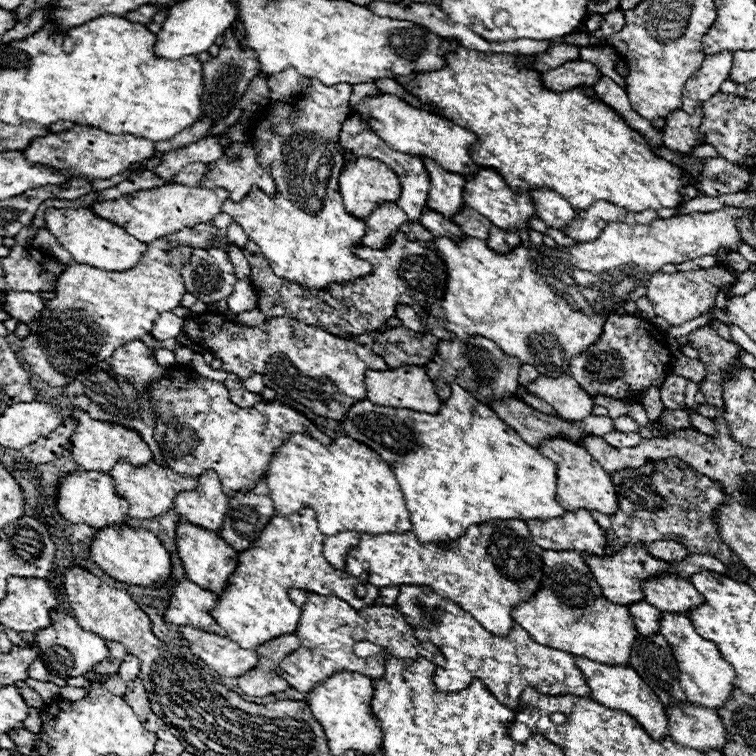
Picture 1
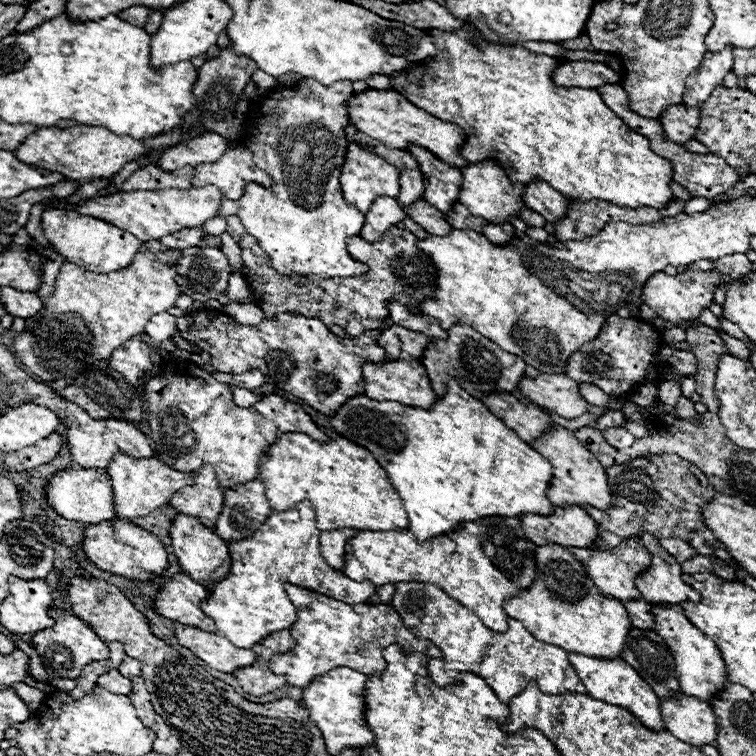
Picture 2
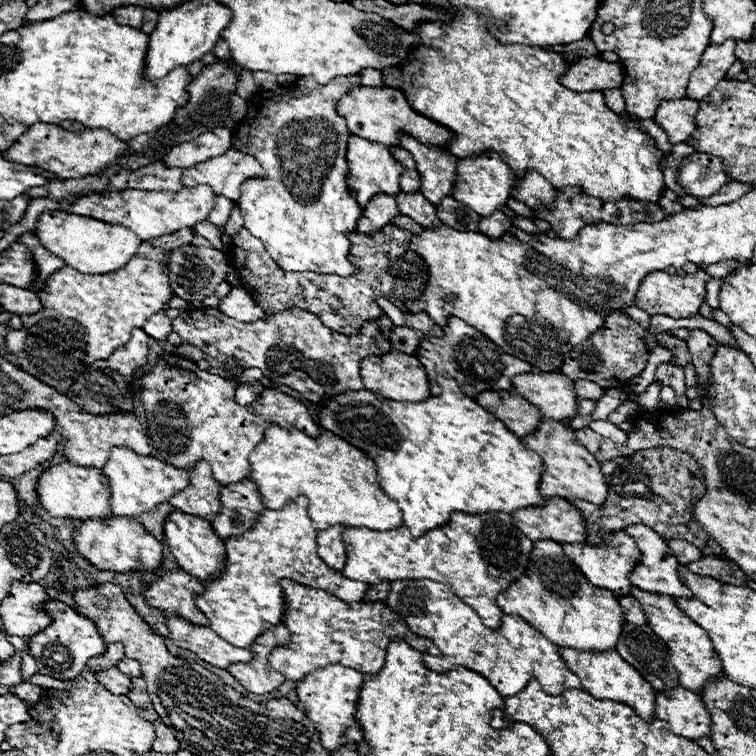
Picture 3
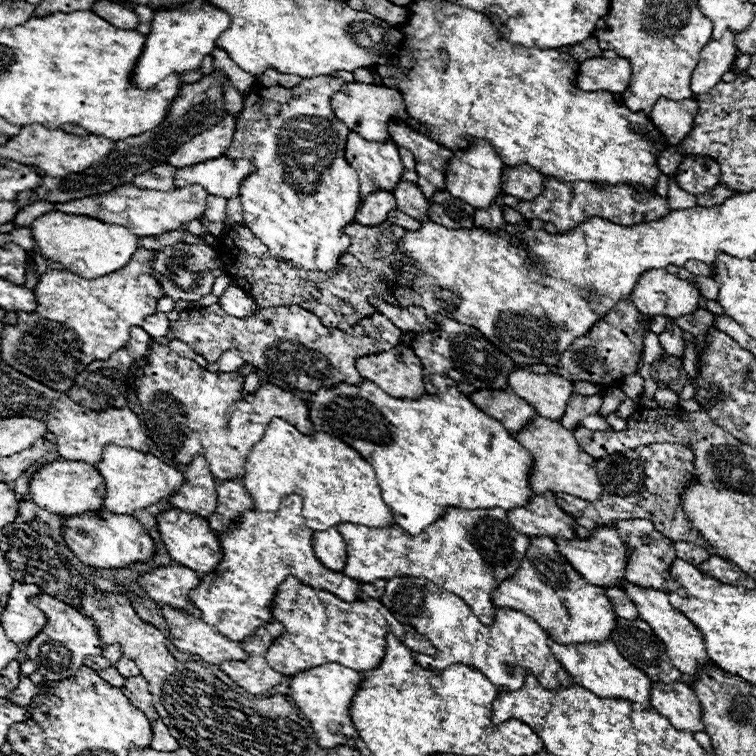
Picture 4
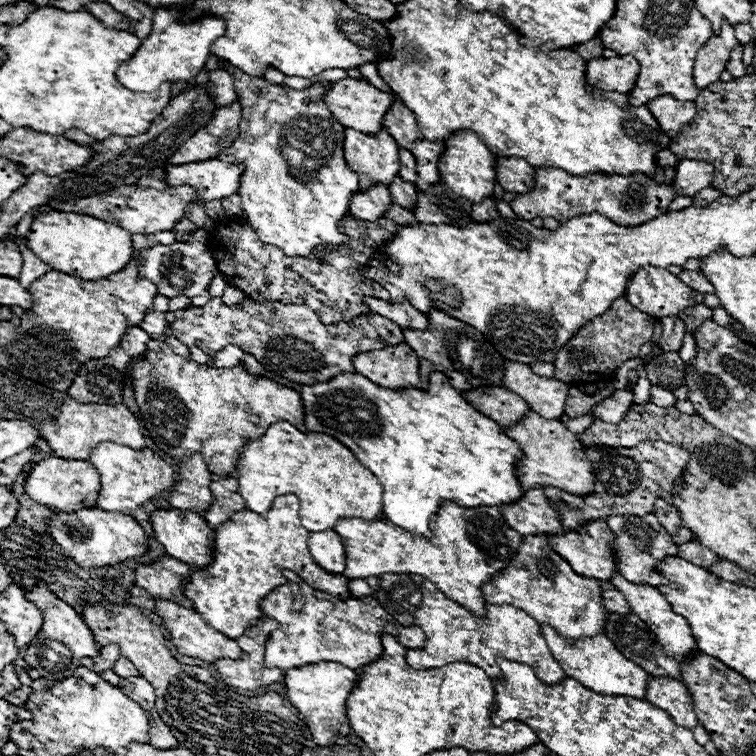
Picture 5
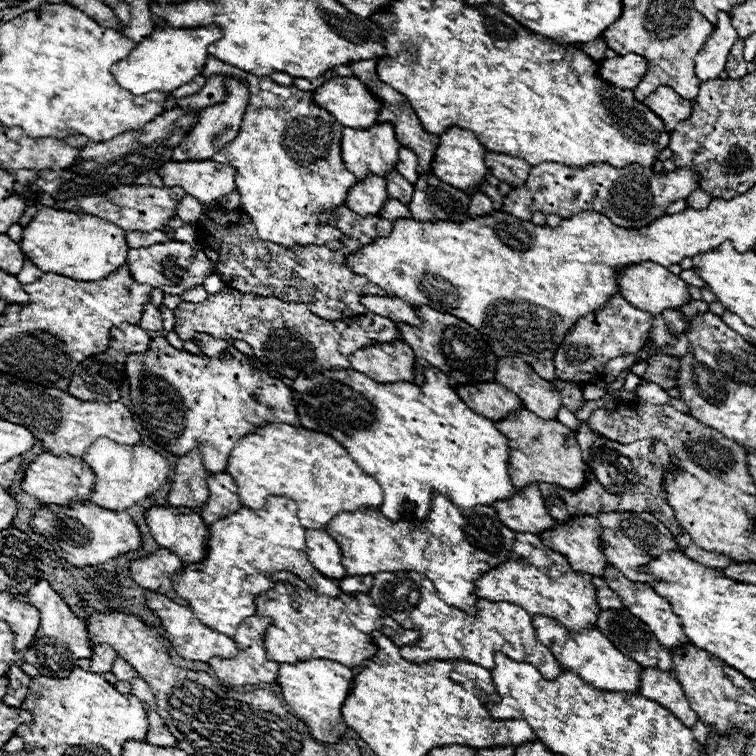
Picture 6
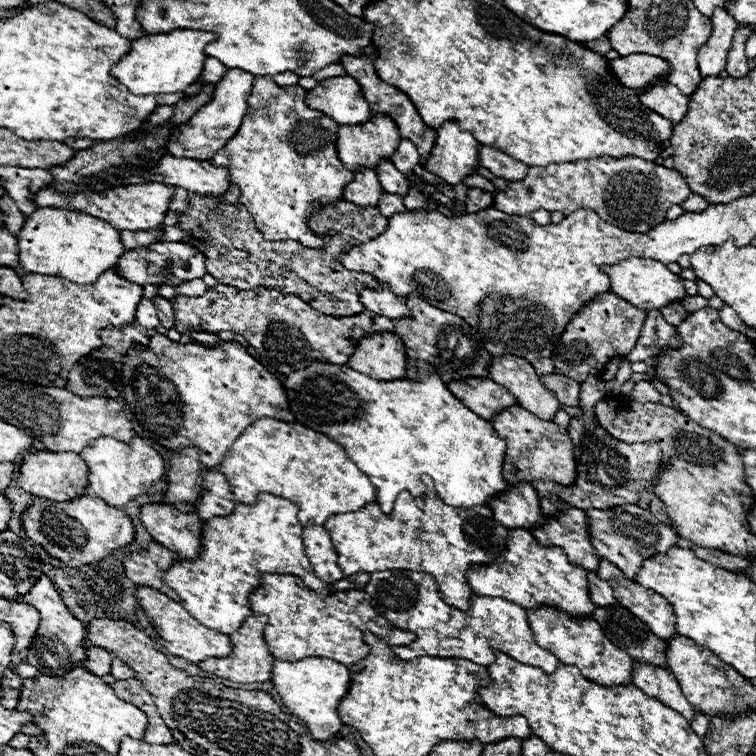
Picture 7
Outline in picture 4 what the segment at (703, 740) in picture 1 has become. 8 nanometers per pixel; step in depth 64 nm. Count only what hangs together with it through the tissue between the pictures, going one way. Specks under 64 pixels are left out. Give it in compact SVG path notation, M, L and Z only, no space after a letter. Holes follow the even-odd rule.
M682 682L678 684L652 684L652 708L666 716L680 732L704 732L702 708L694 690Z

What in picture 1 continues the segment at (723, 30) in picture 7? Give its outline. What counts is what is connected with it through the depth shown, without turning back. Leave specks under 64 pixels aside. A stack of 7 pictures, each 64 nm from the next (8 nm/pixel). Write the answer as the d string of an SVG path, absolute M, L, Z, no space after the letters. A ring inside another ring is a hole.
M722 52L720 56L706 56L700 72L694 72L694 76L688 78L688 84L682 92L682 108L688 116L692 116L720 90L720 84L730 76L730 68L732 54Z

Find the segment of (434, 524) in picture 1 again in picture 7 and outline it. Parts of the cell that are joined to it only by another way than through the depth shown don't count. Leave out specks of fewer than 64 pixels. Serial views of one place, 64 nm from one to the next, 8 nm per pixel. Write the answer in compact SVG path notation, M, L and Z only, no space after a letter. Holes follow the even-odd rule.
M320 362L310 364L300 372L288 374L284 380L284 388L296 420L338 442L346 450L350 460L372 480L372 484L378 488L378 506L384 514L392 512L400 492L406 490L412 498L418 500L426 496L428 486L432 486L442 500L456 508L484 506L488 498L502 494L508 486L502 474L506 442L496 434L490 420L484 420L470 412L446 388L432 366L418 362L418 374L418 382L378 382L348 366L340 368L336 364Z

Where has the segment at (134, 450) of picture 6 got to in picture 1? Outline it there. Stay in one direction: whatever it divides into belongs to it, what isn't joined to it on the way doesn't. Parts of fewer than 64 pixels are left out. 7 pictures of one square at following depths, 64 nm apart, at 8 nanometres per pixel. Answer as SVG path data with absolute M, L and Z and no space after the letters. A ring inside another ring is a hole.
M120 460L120 464L116 464L116 468L112 468L110 476L114 478L114 482L118 486L116 488L118 494L122 494L126 500L130 500L128 516L136 518L136 520L152 520L160 514L166 514L168 510L174 508L174 498L178 492L192 490L198 486L198 482L194 478L186 478L170 468L160 468L156 462L150 462L140 468L132 468L128 462Z

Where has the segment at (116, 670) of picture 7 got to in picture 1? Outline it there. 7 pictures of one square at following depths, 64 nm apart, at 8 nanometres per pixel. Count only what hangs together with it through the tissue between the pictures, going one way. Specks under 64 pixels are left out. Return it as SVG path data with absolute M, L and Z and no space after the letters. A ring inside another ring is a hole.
M128 654L128 656L124 658L124 662L120 664L118 676L120 676L124 682L130 682L130 680L134 680L138 674L140 674L140 660L136 660L136 656Z

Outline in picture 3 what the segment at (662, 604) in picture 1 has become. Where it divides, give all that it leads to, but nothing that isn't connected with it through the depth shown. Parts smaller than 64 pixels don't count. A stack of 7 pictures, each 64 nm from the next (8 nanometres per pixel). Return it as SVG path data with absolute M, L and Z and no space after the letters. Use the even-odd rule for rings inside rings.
M636 524L636 526L628 528L626 534L630 534L636 540L638 548L642 552L638 566L632 570L632 576L630 576L630 582L636 588L640 588L644 592L652 592L652 594L662 594L668 598L688 598L688 600L694 598L694 594L678 578L678 560L676 560L676 556L672 556L666 540L662 540L656 532L652 532L652 528L648 528L644 524Z

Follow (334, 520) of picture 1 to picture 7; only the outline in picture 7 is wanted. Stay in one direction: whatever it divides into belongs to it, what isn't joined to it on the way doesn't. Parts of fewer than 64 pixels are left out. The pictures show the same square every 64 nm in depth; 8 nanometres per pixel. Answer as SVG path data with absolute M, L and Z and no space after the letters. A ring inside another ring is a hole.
M260 418L252 426L244 430L244 434L236 440L236 444L230 448L228 456L218 468L228 476L228 482L232 482L232 492L236 494L236 502L242 504L256 504L256 498L260 494L274 494L280 498L288 498L294 504L298 504L302 526L322 526L332 514L342 512L356 512L364 504L376 502L376 488L370 482L370 478L356 468L356 464L346 456L344 448L330 440L328 436L314 432L312 428L306 428L298 422L280 422L272 418Z

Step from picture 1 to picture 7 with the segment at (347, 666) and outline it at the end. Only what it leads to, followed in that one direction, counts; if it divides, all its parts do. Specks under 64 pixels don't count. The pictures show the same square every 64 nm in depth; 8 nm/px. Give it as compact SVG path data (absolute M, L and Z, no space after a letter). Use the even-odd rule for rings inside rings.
M268 574L262 576L262 580L262 588L250 596L250 608L254 614L268 616L264 640L276 660L296 662L308 656L320 656L350 666L370 654L370 646L362 640L364 632L380 636L390 646L408 646L416 640L416 634L404 632L380 616L372 606L372 598L362 590L320 596L314 590L308 590L298 576Z

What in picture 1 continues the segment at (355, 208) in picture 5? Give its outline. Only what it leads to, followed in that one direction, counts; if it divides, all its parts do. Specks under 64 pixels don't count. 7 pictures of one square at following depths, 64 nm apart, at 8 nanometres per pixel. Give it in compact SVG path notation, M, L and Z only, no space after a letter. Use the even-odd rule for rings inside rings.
M384 204L366 220L366 234L362 244L374 250L384 250L390 246L390 238L406 222L408 216L396 204Z

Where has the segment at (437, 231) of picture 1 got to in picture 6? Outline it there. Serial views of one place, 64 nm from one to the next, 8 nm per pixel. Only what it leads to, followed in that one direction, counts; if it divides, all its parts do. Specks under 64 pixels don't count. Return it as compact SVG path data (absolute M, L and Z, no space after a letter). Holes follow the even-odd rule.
M392 172L392 176L386 176L386 188L388 188L388 194L396 200L400 200L402 204L410 204L412 200L412 194L414 194L414 186L402 178L402 174L398 172Z

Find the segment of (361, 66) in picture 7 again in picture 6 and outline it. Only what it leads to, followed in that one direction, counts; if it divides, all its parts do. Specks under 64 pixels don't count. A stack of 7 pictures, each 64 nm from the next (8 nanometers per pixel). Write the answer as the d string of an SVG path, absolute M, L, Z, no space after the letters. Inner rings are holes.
M364 60L364 64L352 64L352 70L354 70L354 76L356 76L360 82L364 82L376 96L380 96L380 98L384 100L384 108L380 110L378 120L392 124L394 134L396 134L396 140L398 140L402 146L406 146L406 148L410 148L410 150L416 152L416 156L418 156L418 172L420 172L420 174L422 174L422 172L424 172L424 174L432 174L432 156L434 156L434 152L436 152L436 148L438 148L438 144L440 144L438 136L426 134L426 132L422 130L422 124L420 124L416 112L414 112L412 106L408 104L408 100L406 100L402 94L398 94L392 86L388 86L388 84L384 84L384 82L378 80L376 60Z

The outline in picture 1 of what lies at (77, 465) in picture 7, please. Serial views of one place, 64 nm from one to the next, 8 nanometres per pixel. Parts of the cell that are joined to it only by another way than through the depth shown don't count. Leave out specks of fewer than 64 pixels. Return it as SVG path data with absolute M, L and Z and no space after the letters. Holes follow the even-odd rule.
M82 470L62 478L58 488L58 512L72 524L88 524L92 528L112 528L126 522L128 500L116 492L116 484L110 474Z

